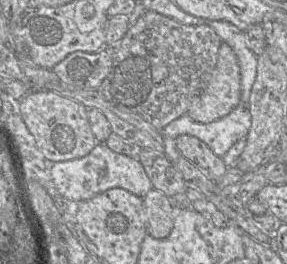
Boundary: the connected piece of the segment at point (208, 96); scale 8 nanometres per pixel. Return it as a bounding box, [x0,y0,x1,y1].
[186,42,241,123]

